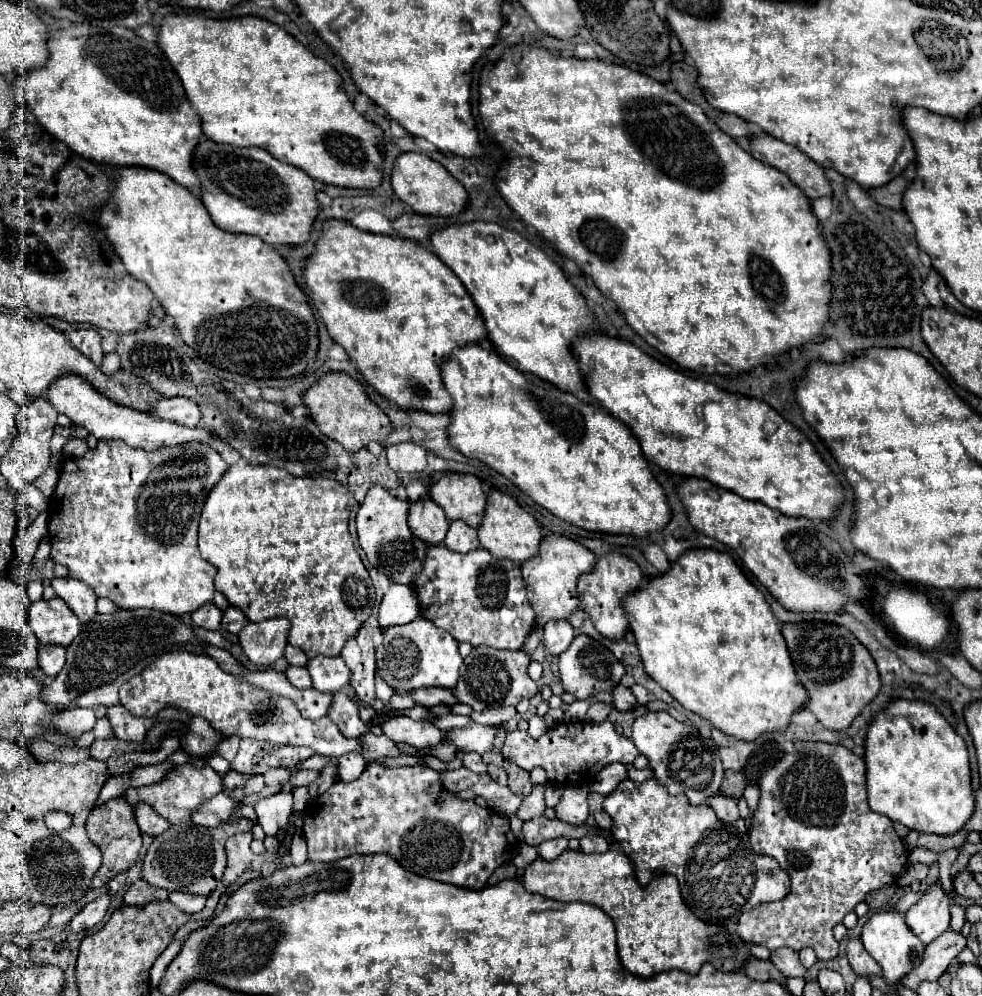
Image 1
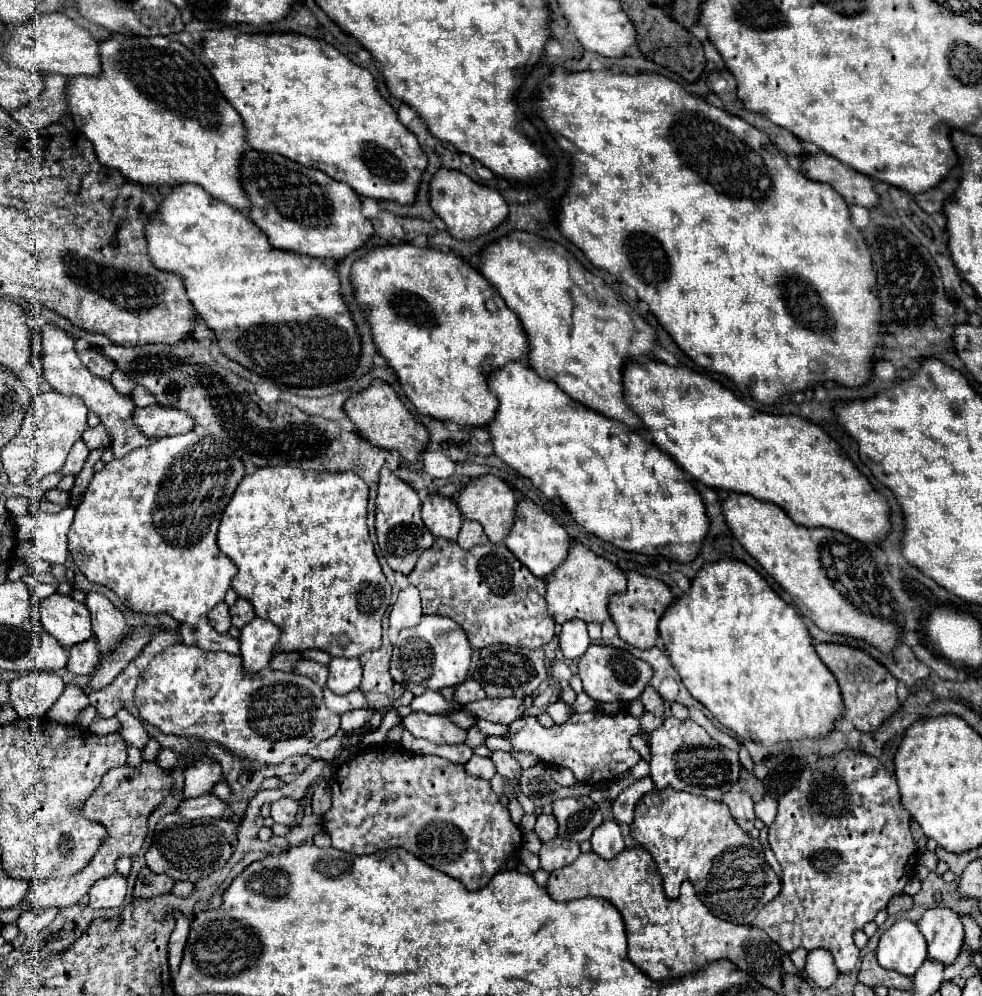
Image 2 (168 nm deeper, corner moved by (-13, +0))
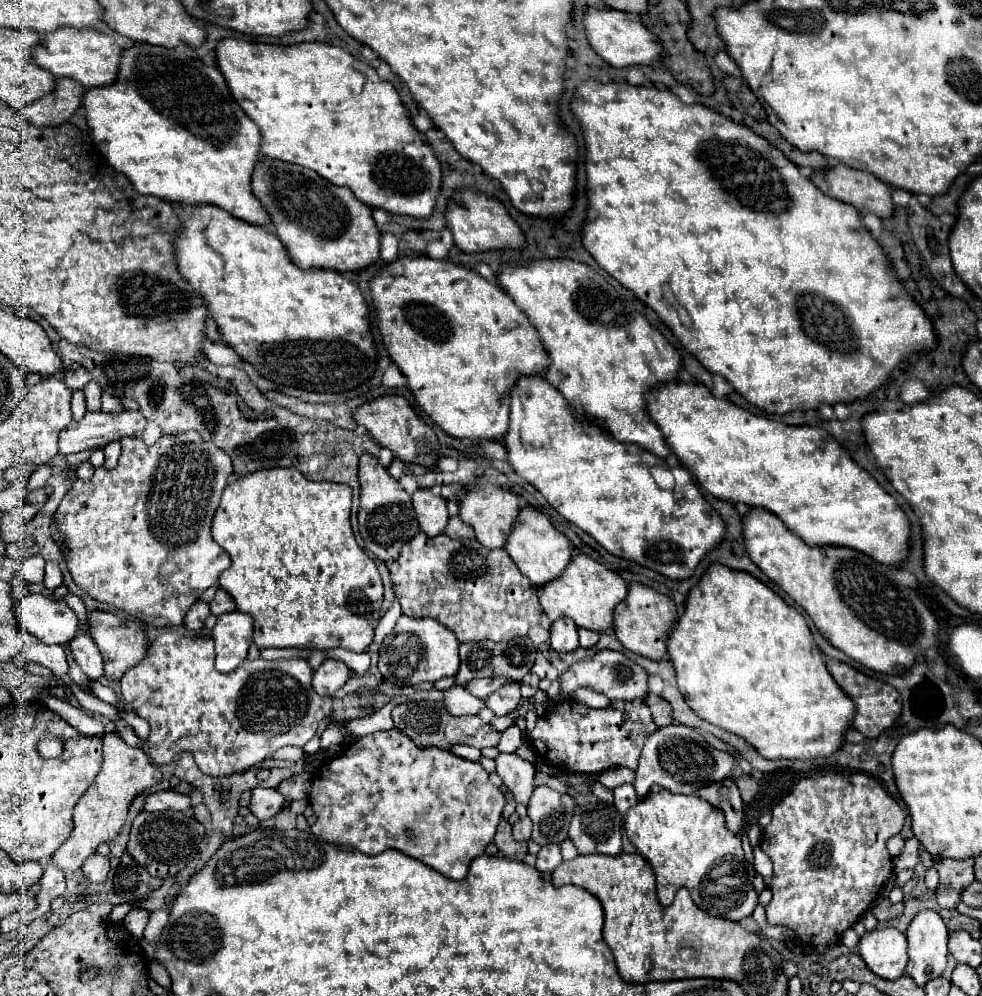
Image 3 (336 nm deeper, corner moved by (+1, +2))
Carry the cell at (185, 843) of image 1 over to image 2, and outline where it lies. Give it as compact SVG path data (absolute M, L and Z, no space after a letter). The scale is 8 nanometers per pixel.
M179 813L167 815L157 823L155 839L149 851L145 853L147 867L153 873L165 873L175 881L191 881L197 883L209 877L213 871L223 869L237 847L237 831L239 823L231 819L203 819L189 821Z

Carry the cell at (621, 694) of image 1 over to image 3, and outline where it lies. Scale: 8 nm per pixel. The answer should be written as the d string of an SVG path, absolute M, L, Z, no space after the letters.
M649 693L649 697L645 701L647 701L647 705L649 705L651 713L653 713L653 719L655 719L655 723L659 727L665 727L665 725L673 723L673 709L663 697Z

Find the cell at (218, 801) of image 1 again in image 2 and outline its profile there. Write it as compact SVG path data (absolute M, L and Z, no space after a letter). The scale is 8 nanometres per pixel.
M207 793L189 801L183 801L179 805L179 813L187 819L203 819L203 817L211 817L211 819L219 819L225 817L227 811L227 803L221 801L217 795Z

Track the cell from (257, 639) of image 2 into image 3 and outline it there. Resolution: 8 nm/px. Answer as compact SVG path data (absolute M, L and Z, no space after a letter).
M239 611L219 615L209 637L215 643L217 671L229 673L247 657L247 649L253 641L253 619Z

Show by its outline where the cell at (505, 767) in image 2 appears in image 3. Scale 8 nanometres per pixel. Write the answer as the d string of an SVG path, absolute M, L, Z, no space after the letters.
M499 755L495 759L497 775L503 779L505 787L513 791L515 803L527 805L535 789L535 765L521 759L519 755Z

